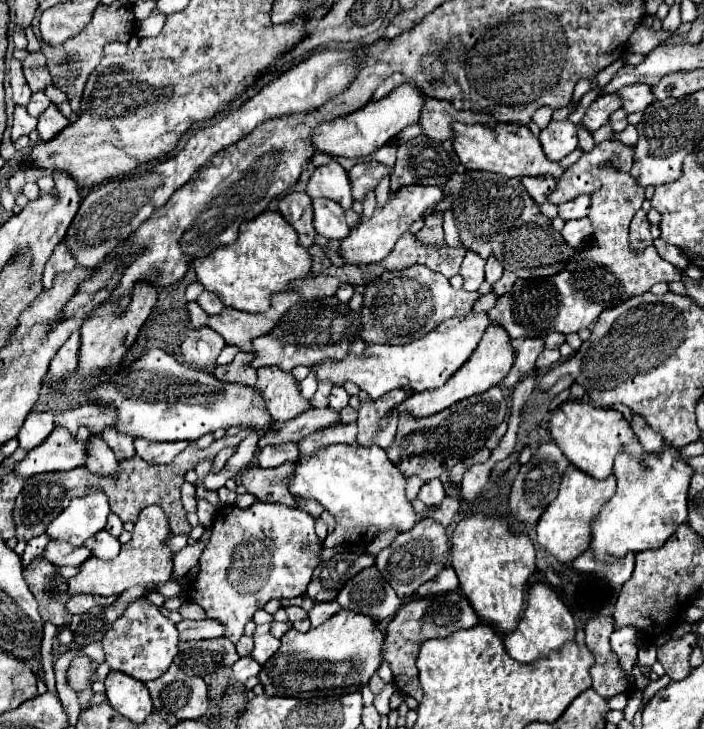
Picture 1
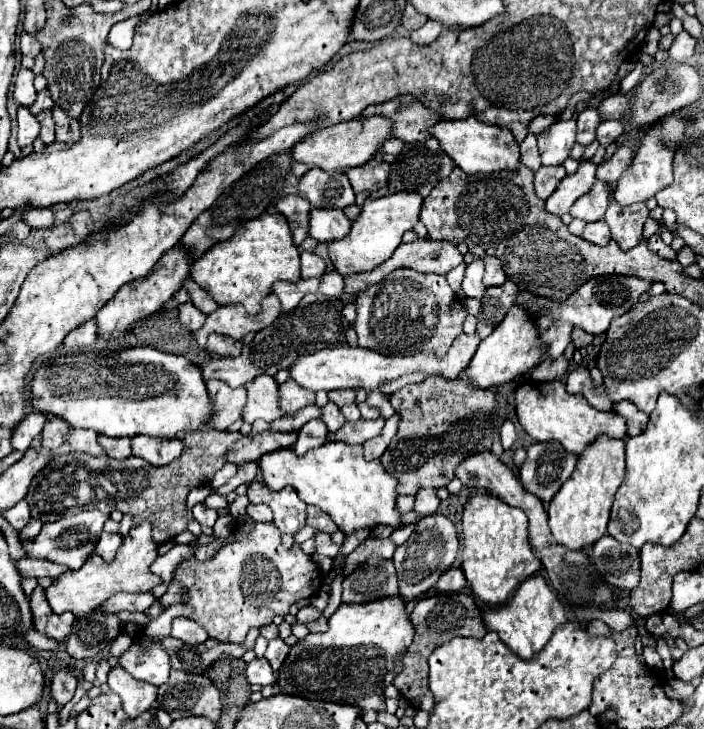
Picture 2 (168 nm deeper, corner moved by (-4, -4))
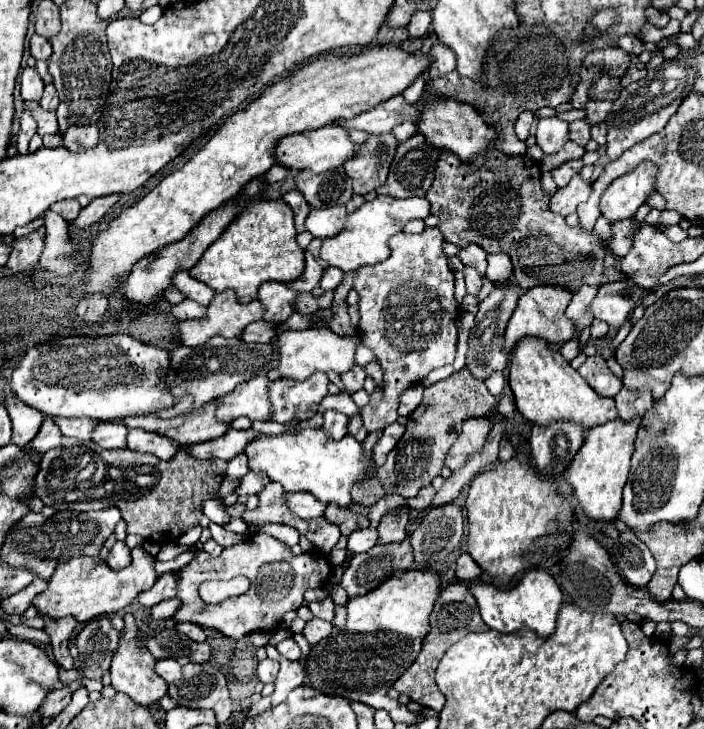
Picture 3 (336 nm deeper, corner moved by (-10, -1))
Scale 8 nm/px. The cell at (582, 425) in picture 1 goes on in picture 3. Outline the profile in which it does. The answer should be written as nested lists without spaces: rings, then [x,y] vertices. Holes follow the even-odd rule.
[[[523,339],[509,359],[509,385],[515,393],[515,405],[519,413],[535,425],[551,425],[557,421],[571,421],[589,431],[595,425],[607,423],[617,417],[615,401],[599,397],[587,381],[559,355],[557,349],[549,349],[541,339]]]

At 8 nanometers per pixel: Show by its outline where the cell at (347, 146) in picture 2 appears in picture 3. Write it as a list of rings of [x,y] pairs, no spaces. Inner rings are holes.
[[[327,125],[315,131],[303,131],[303,135],[291,135],[279,143],[279,151],[275,151],[275,157],[279,159],[281,165],[289,169],[311,169],[313,173],[323,173],[329,169],[341,167],[345,161],[351,159],[357,151],[357,143],[351,141],[351,135],[345,127],[341,125]]]

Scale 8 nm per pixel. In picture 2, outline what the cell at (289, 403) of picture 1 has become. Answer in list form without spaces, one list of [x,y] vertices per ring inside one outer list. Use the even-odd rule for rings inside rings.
[[[257,376],[253,382],[245,384],[247,390],[247,402],[241,418],[245,422],[255,422],[257,418],[273,422],[283,416],[279,404],[277,404],[277,382],[271,376]]]

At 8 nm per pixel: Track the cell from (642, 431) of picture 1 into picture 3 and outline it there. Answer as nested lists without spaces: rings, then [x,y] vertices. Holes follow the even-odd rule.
[[[621,389],[615,395],[615,403],[617,403],[619,417],[623,421],[641,419],[653,407],[653,399],[651,399],[651,393],[649,391],[629,391],[629,389]]]

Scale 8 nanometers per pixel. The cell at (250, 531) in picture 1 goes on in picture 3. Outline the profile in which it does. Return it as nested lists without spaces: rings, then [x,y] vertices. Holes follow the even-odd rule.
[[[265,533],[251,535],[243,543],[225,547],[217,559],[213,559],[203,549],[197,549],[195,559],[177,573],[177,599],[181,599],[181,607],[177,609],[173,619],[177,623],[189,621],[201,625],[203,629],[213,629],[231,639],[241,639],[251,631],[273,631],[279,627],[279,621],[287,611],[297,611],[301,607],[303,593],[307,589],[323,587],[329,575],[331,565],[323,555],[293,555],[285,543]],[[237,575],[245,575],[251,581],[247,593],[229,597],[217,605],[203,603],[203,599],[199,597],[199,585],[203,581],[229,581]]]

